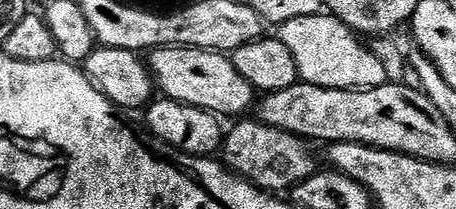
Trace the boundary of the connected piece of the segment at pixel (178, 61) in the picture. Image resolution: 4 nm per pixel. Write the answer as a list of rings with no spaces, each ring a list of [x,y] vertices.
[[[157,48],[150,53],[149,67],[158,91],[166,99],[192,104],[223,118],[239,118],[250,113],[247,111],[250,108],[252,111],[257,100],[256,88],[237,74],[230,59],[221,52],[206,52],[200,48]]]

